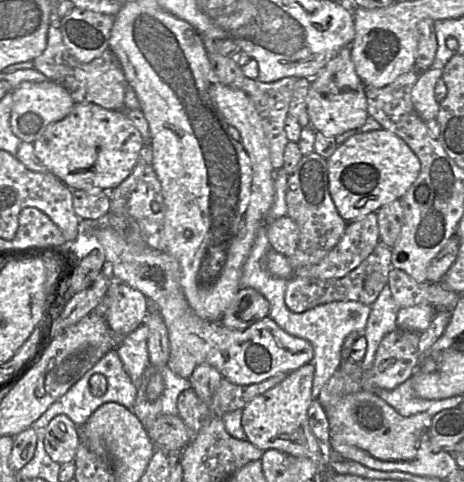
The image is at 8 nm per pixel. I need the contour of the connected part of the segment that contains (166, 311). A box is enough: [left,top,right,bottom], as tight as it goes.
[79,220,314,385]

